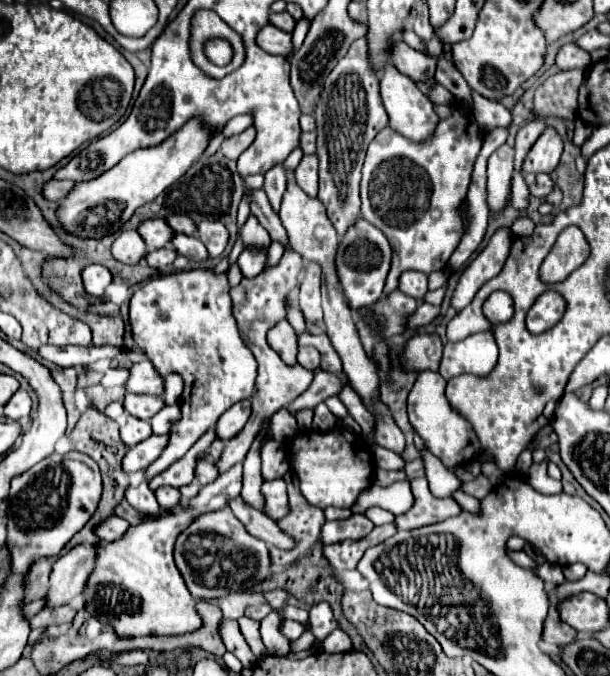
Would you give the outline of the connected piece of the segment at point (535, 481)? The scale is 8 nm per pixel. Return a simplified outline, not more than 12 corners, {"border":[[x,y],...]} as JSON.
{"border":[[547,461],[533,463],[527,481],[541,493],[561,493],[561,481],[547,475]]}

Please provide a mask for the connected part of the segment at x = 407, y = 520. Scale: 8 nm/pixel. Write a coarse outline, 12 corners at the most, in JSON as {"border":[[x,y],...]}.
{"border":[[425,477],[413,479],[415,505],[395,519],[399,529],[461,513],[453,497],[437,499]]}

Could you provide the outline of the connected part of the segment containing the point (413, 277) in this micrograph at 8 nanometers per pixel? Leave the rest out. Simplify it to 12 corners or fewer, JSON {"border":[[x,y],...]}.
{"border":[[405,271],[399,291],[417,301],[427,293],[427,275]]}

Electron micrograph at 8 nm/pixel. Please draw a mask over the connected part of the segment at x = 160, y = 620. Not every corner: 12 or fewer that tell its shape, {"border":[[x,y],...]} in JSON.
{"border":[[185,511],[97,543],[85,609],[119,637],[185,635],[197,599],[173,561]]}

